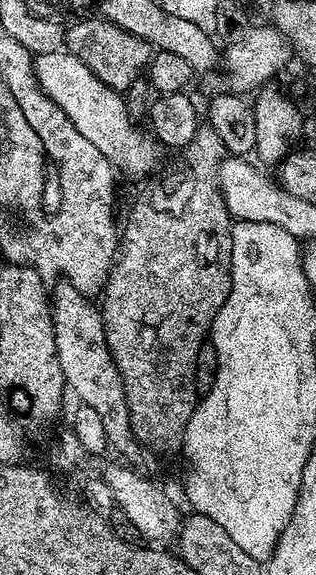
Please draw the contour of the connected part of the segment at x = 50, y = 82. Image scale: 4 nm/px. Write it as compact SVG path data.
M64 50L38 54L34 58L34 69L46 96L50 96L66 116L70 116L70 124L74 124L74 128L78 128L78 132L82 132L82 136L86 136L86 140L90 140L90 144L94 144L94 148L98 148L117 171L125 170L140 178L159 164L162 146L155 135L143 125L136 126L135 120L128 115L127 104L120 99L123 98L121 91L112 89L97 74L90 72L78 56Z

